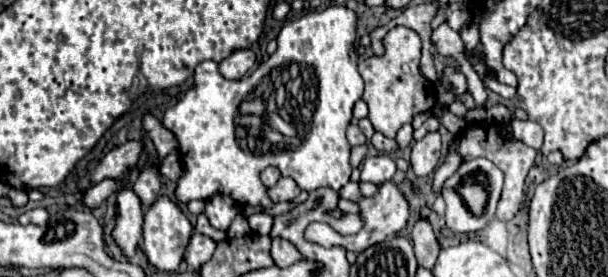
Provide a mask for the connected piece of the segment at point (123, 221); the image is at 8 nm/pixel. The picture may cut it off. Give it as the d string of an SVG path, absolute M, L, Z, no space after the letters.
M131 188L119 190L117 196L117 226L113 230L113 238L123 250L125 256L133 256L139 238L141 238L141 226L143 226L143 206L139 196Z

